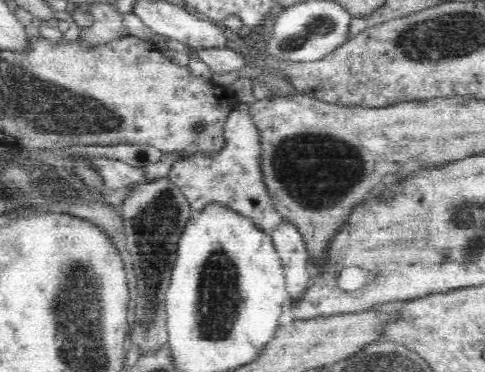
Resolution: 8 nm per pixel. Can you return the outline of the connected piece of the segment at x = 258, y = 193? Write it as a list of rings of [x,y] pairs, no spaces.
[[[239,103],[231,111],[224,135],[229,144],[222,154],[213,158],[191,157],[176,160],[169,167],[169,174],[166,178],[188,201],[192,211],[200,214],[210,206],[222,207],[252,223],[256,230],[269,235],[271,230],[282,222],[282,218],[265,182],[261,166],[262,133],[252,117],[250,104]]]

